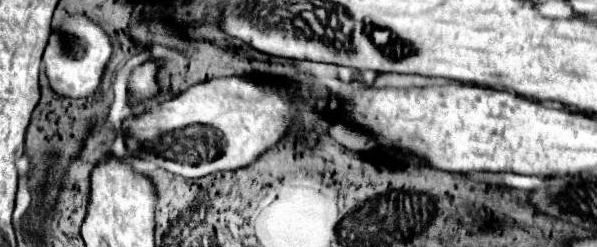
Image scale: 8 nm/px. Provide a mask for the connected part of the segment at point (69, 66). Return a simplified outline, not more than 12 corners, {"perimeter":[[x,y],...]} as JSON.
{"perimeter":[[69,16],[43,54],[51,88],[91,96],[111,58],[111,38]]}

